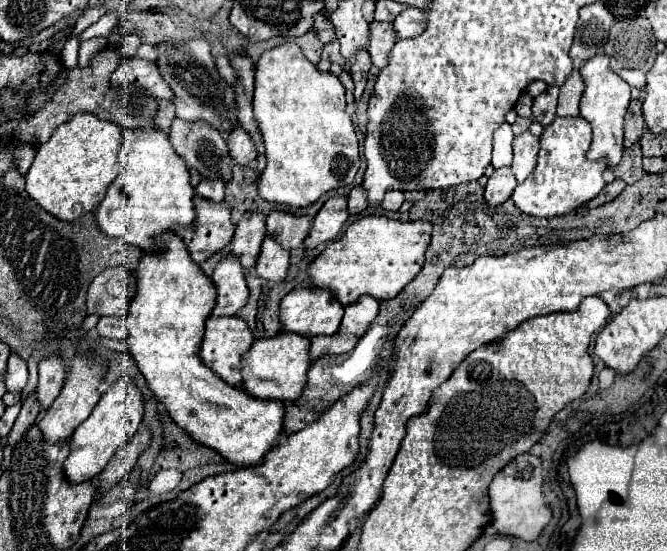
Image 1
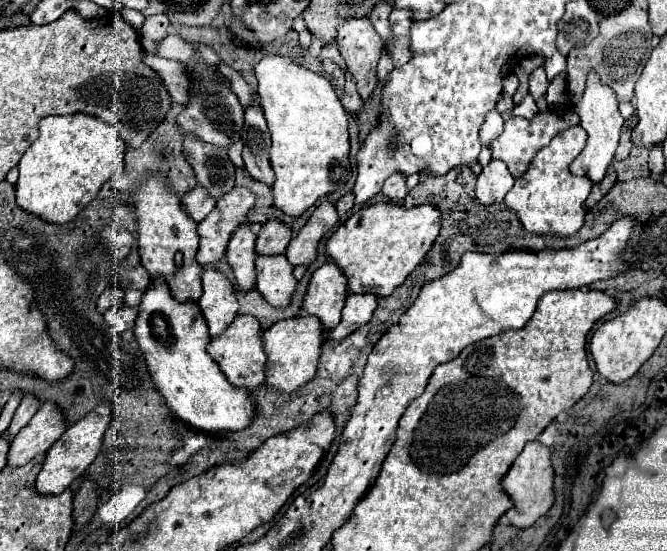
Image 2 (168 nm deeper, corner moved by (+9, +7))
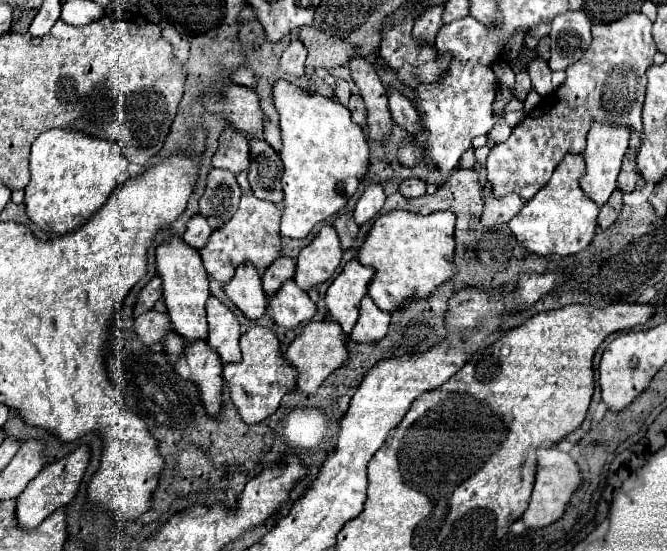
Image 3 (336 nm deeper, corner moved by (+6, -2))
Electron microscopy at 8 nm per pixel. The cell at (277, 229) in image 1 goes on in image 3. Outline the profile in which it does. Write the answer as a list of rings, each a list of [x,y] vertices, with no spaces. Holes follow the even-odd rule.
[[[289,256],[277,258],[263,274],[263,290],[265,290],[267,298],[275,296],[279,292],[279,288],[283,286],[283,282],[293,278],[293,274],[295,274],[295,262]]]

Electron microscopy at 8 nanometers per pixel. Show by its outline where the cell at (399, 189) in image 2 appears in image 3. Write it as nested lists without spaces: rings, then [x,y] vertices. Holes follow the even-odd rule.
[[[407,178],[407,180],[401,182],[399,192],[401,192],[405,198],[423,196],[423,194],[427,192],[427,182],[425,182],[425,180],[419,180],[419,178]]]

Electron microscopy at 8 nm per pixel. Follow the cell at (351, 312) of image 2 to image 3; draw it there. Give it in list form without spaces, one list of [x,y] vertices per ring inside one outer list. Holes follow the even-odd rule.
[[[365,296],[359,310],[359,320],[351,332],[351,340],[355,342],[379,342],[383,334],[389,332],[391,314],[377,308],[377,304]]]

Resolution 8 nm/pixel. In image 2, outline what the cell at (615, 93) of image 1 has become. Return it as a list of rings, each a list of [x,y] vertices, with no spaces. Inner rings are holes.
[[[590,71],[588,79],[586,79],[586,89],[584,89],[582,97],[576,101],[574,109],[576,109],[578,117],[580,117],[580,125],[588,133],[588,141],[586,141],[586,147],[582,149],[582,153],[572,161],[570,169],[572,169],[574,175],[586,175],[586,177],[592,179],[592,183],[600,183],[602,177],[606,175],[608,165],[614,159],[620,129],[624,125],[624,117],[618,111],[616,93],[614,93],[614,89],[610,89],[610,85],[604,85],[600,81],[600,75],[596,71]]]

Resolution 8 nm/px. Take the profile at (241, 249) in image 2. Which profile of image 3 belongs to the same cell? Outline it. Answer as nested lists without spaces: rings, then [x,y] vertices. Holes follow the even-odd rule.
[[[239,266],[235,278],[223,290],[247,320],[259,320],[265,314],[267,296],[261,288],[261,276],[249,266]]]

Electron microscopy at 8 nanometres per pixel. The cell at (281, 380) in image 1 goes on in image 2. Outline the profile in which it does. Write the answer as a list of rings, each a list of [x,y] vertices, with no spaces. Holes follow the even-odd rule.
[[[300,315],[294,319],[284,319],[274,323],[270,329],[262,331],[262,343],[266,351],[266,367],[264,377],[266,385],[280,389],[280,391],[296,391],[300,385],[304,385],[308,379],[316,373],[316,363],[320,357],[320,345],[322,345],[322,325],[312,315]]]

